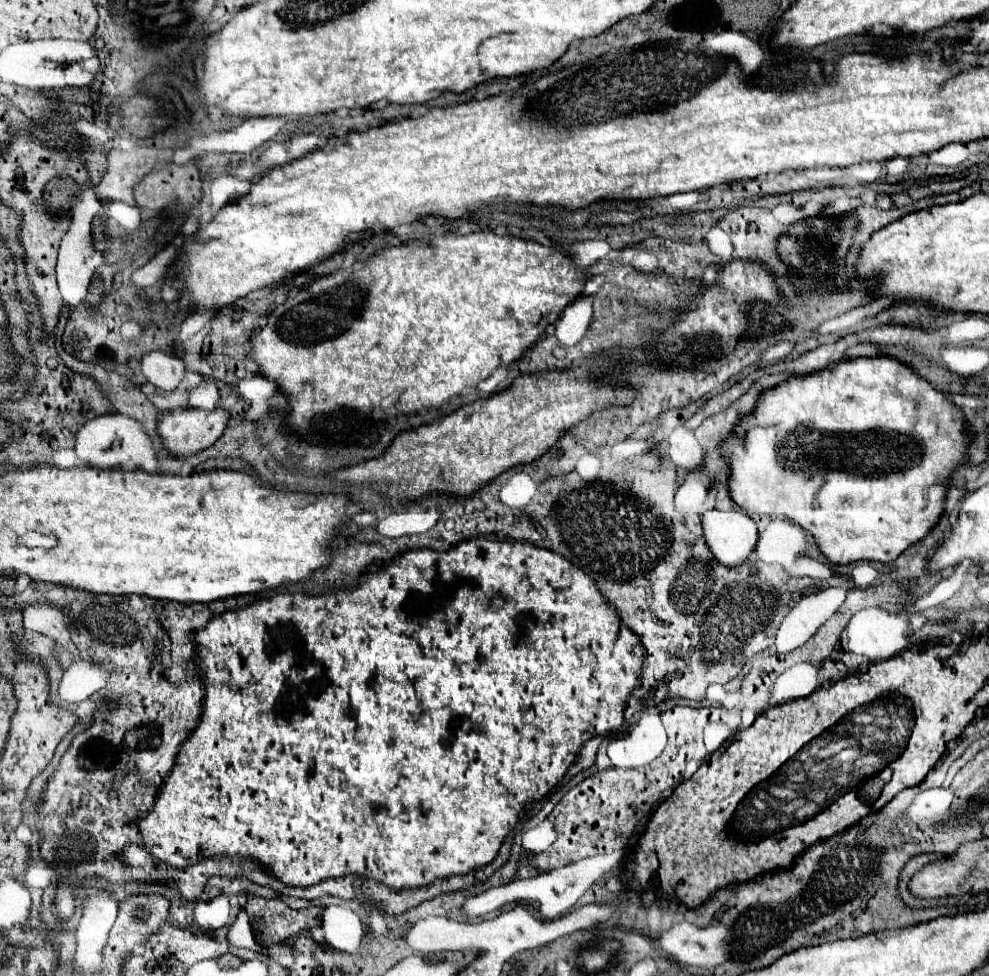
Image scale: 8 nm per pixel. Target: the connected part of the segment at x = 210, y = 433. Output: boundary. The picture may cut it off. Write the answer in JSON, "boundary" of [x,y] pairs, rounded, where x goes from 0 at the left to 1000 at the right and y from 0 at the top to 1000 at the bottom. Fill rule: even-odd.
{"boundary":[[[187,418],[175,424],[165,424],[161,432],[161,445],[171,463],[177,467],[191,467],[215,457],[217,451],[228,443],[232,430],[232,422],[223,418]]]}

